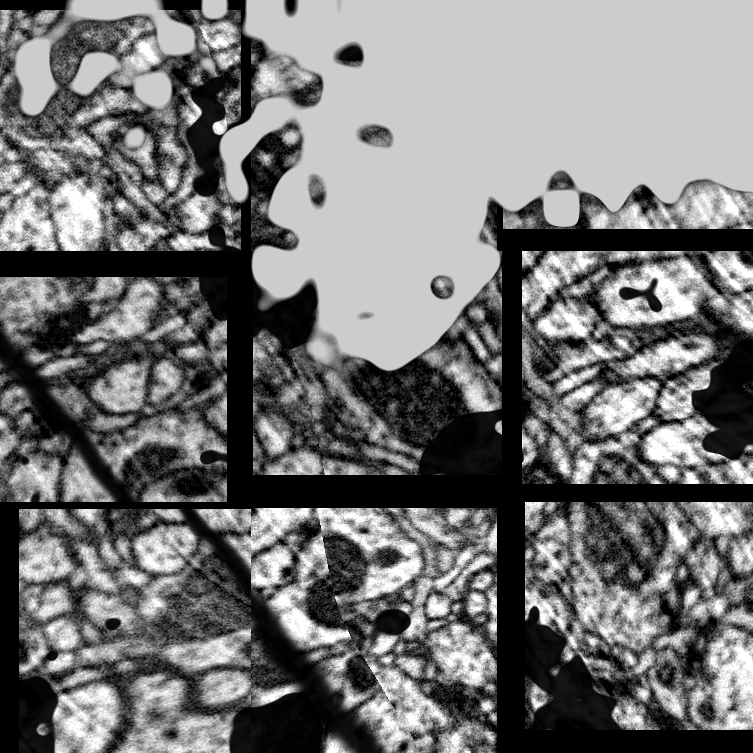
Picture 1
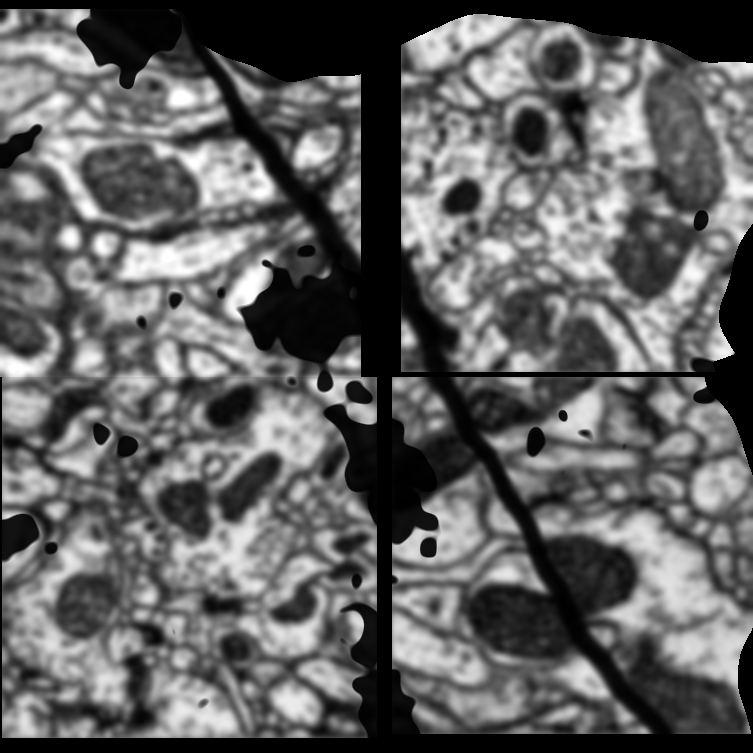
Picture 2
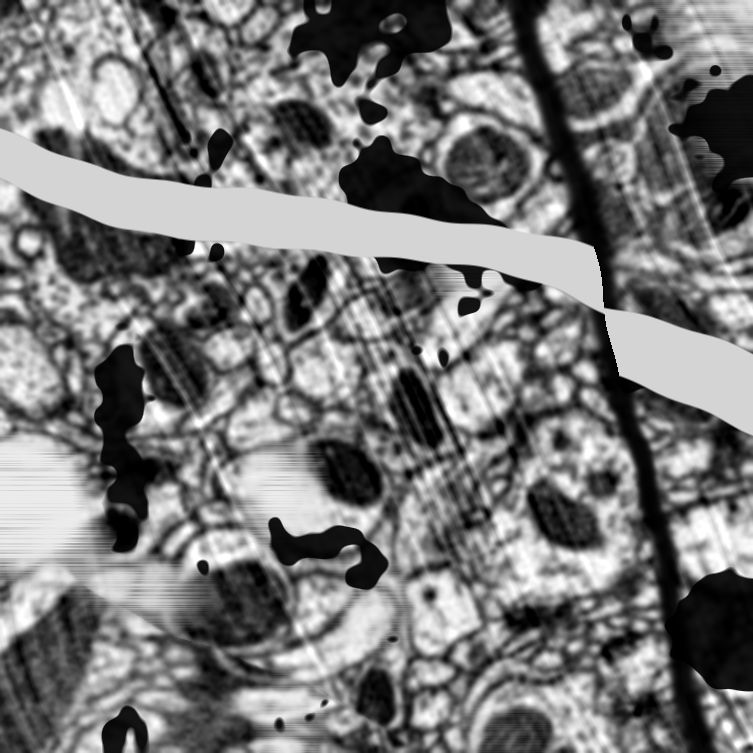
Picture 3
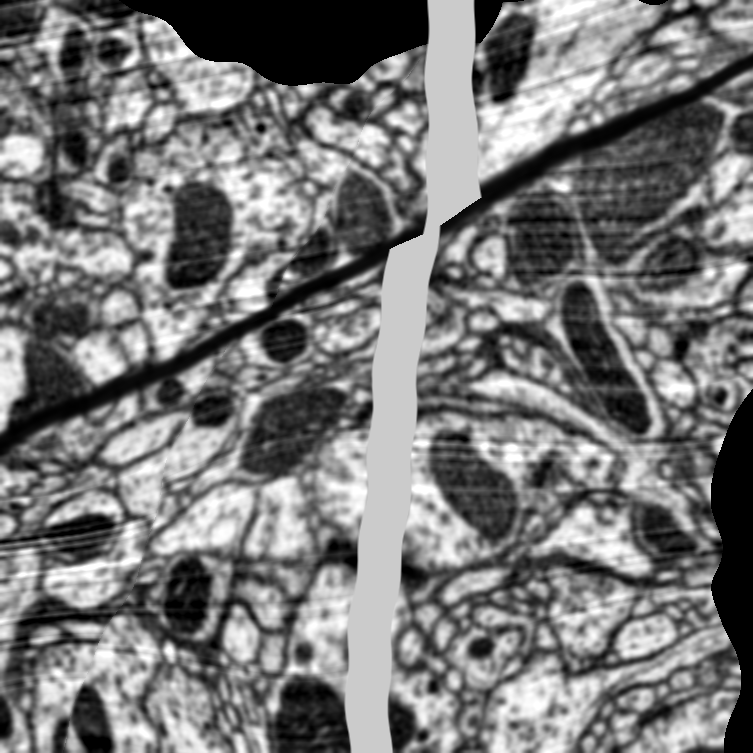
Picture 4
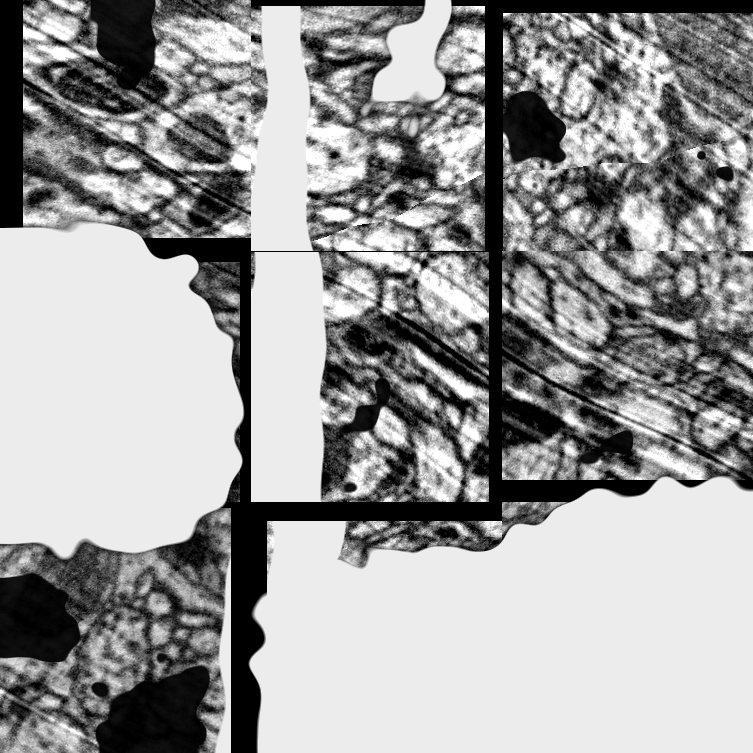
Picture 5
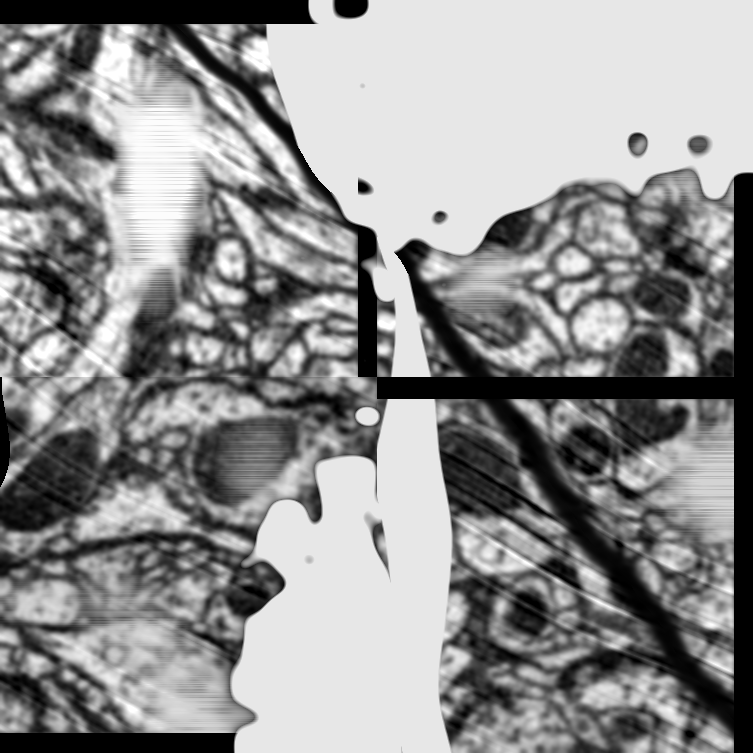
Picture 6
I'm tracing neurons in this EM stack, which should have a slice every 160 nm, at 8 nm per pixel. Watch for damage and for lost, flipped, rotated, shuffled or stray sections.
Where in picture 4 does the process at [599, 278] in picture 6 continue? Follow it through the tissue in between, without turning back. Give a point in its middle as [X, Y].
[134, 336]

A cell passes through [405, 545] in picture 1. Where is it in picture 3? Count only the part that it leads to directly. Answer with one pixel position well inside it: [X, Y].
[441, 610]

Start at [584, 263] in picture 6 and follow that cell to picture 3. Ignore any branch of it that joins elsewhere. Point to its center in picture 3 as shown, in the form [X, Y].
[254, 309]

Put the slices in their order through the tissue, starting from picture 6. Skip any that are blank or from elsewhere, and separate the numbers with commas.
6, 4, 3, 2, 5, 1

